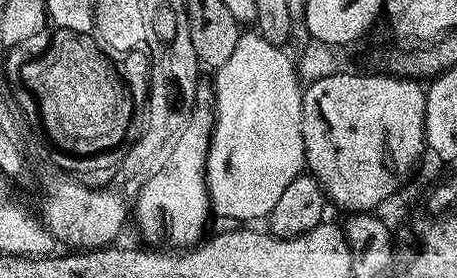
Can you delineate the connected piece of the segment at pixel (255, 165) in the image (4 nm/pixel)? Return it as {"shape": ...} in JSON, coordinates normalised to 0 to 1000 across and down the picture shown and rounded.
{"shape":[[[530,115],[523,129],[523,158],[514,158],[514,187],[497,212],[497,230],[473,241],[475,284],[462,295],[466,317],[466,482],[457,504],[457,558],[449,590],[449,673],[457,694],[457,737],[464,766],[484,784],[512,784],[519,806],[554,806],[560,784],[586,788],[593,748],[602,748],[611,705],[619,705],[628,662],[646,647],[670,608],[667,522],[663,518],[663,403],[659,399],[659,345],[663,295],[652,277],[643,212],[624,198],[626,183],[613,165],[593,158],[582,137],[573,137],[560,115]]]}

